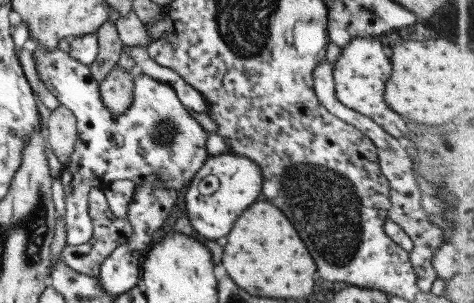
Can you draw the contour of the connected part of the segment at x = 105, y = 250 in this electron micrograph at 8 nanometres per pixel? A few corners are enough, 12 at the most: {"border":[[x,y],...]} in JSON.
{"border":[[102,187],[90,188],[91,238],[66,244],[60,259],[94,278],[99,265],[132,233],[114,217]]}

